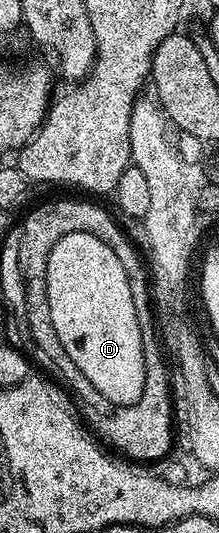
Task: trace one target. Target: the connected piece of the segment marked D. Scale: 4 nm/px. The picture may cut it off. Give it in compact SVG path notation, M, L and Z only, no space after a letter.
M85 232L66 234L57 242L54 250L50 250L48 264L44 267L44 287L46 289L46 299L50 302L50 318L54 322L54 331L58 334L62 346L65 347L66 354L74 360L74 365L82 370L86 378L90 380L91 385L99 393L104 394L109 399L112 406L125 408L134 402L138 402L138 398L142 398L142 386L146 386L146 362L142 350L142 334L138 326L138 314L134 314L134 298L130 294L130 282L126 278L126 270L122 270L122 262L118 258L118 254L114 254L114 250L110 246L106 246L106 242L102 242Z

